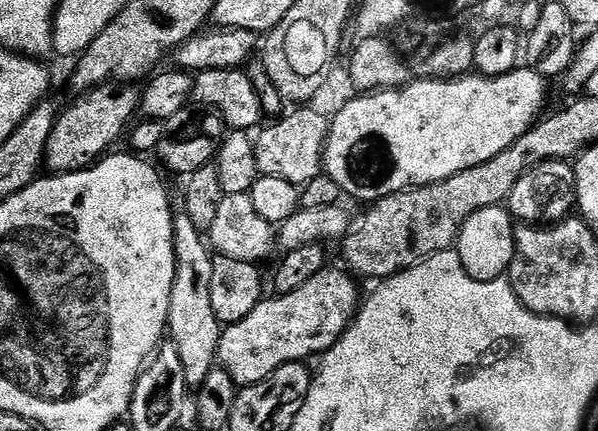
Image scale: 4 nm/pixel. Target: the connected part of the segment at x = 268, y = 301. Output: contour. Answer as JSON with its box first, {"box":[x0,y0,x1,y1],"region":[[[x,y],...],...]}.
{"box":[214,270,362,389],"region":[[[322,270],[314,277],[310,277],[310,281],[306,281],[306,285],[302,285],[290,293],[261,299],[260,304],[254,310],[246,317],[242,317],[242,321],[227,324],[221,330],[220,344],[216,347],[214,355],[215,358],[220,358],[219,366],[235,381],[237,388],[243,389],[254,385],[258,381],[270,377],[270,373],[274,373],[274,369],[287,363],[308,361],[311,355],[319,356],[340,340],[340,336],[348,330],[348,324],[356,318],[362,294],[360,295],[359,289],[356,288],[357,280],[347,270],[339,270]]]}

